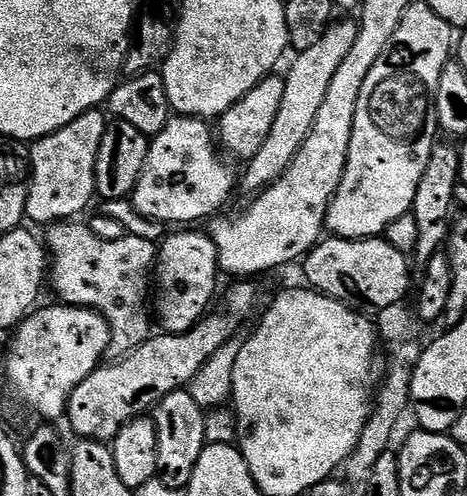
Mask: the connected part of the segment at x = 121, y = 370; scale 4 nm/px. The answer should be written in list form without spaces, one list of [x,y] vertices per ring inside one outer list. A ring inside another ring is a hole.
[[[250,279],[234,283],[226,293],[222,310],[219,313],[207,312],[187,333],[163,332],[160,337],[151,336],[150,340],[125,357],[110,363],[114,365],[103,364],[95,373],[88,375],[88,379],[72,391],[68,406],[70,425],[79,433],[77,436],[88,441],[113,442],[123,425],[149,414],[164,399],[164,395],[188,386],[204,363],[246,325],[245,321],[254,312],[259,312],[258,289],[254,284]]]

